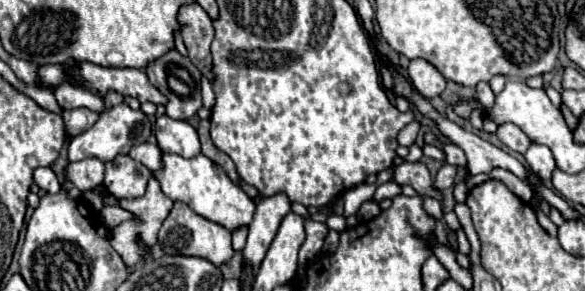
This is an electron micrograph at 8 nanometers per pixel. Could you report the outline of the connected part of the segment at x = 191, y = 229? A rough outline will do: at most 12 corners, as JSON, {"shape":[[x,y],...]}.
{"shape":[[174,202],[158,232],[166,254],[220,266],[232,232]]}

